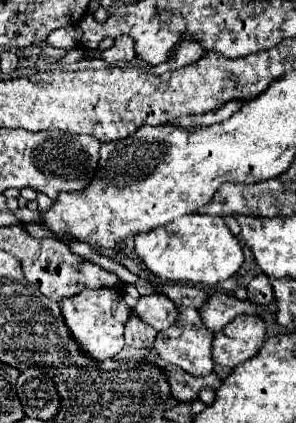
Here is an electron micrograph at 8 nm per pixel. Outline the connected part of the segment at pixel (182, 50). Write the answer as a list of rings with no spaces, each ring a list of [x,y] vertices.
[[[180,40],[180,44],[176,44],[176,52],[172,52],[172,60],[166,60],[160,66],[152,66],[150,72],[164,74],[168,70],[184,68],[184,66],[196,62],[202,54],[204,54],[204,48],[200,48],[200,44],[196,44],[196,40]]]

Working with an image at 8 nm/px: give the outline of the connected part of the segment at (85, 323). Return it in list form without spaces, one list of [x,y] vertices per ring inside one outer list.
[[[100,288],[100,290],[84,290],[68,300],[60,302],[64,320],[68,324],[70,334],[76,338],[80,348],[94,360],[106,360],[116,356],[124,348],[124,324],[130,316],[130,306],[124,302],[122,292],[116,288]]]

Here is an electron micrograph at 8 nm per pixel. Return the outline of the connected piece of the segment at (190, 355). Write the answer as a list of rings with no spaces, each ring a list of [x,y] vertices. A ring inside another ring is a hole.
[[[180,306],[178,310],[180,314],[178,314],[176,324],[172,324],[168,330],[156,336],[154,350],[160,354],[162,360],[176,364],[194,376],[208,376],[214,370],[214,360],[212,360],[212,336],[214,334],[208,332],[208,328],[204,328],[200,320],[200,312],[196,308]]]

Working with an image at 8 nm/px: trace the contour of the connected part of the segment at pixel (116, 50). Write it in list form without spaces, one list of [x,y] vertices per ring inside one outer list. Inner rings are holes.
[[[118,36],[112,48],[104,51],[96,49],[93,52],[102,58],[102,60],[106,60],[108,64],[130,62],[136,56],[136,52],[134,52],[134,40],[130,36]]]

